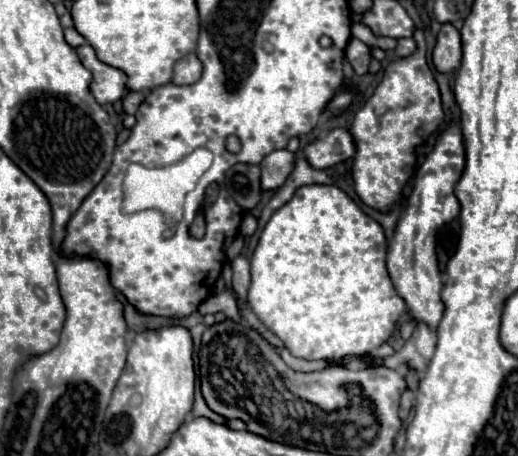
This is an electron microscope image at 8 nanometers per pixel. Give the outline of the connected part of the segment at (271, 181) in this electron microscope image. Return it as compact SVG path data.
M278 149L268 153L262 163L262 189L278 189L284 185L286 177L292 173L294 169L294 153L286 151L286 149Z

